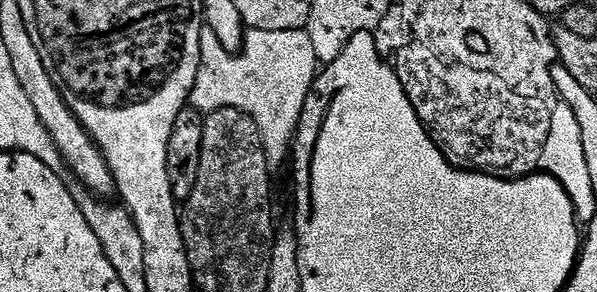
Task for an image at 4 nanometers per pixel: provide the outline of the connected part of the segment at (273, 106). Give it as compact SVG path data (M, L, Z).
M204 27L202 46L200 47L200 65L198 78L192 87L191 107L201 114L217 112L220 108L237 108L246 113L258 126L262 146L266 150L268 167L277 170L289 163L290 153L296 139L296 131L302 118L302 106L312 89L312 83L318 75L318 61L314 54L314 42L310 42L307 30L258 30L248 28L244 33L244 47L233 54L226 51L214 30Z

